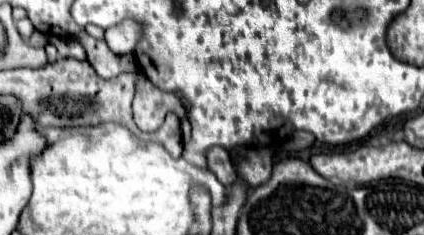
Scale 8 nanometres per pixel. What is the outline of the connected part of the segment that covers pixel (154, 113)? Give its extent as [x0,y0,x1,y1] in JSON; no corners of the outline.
[133,75,187,131]

